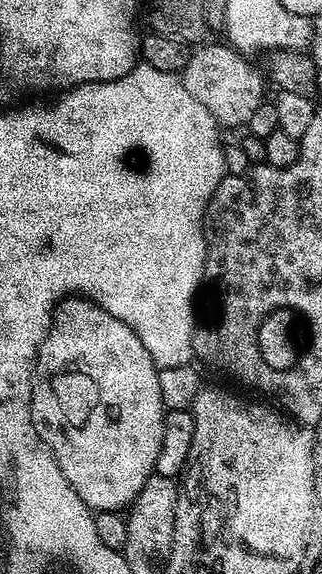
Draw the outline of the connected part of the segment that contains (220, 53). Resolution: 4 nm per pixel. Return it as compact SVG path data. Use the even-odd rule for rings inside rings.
M205 45L192 52L181 72L186 92L205 105L221 127L246 128L249 117L265 102L263 95L264 76L243 55L225 45Z

